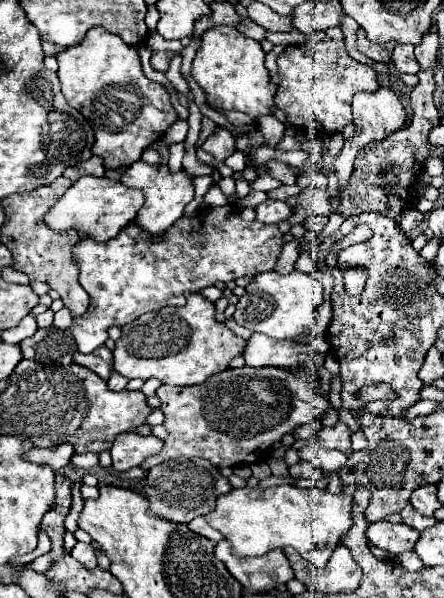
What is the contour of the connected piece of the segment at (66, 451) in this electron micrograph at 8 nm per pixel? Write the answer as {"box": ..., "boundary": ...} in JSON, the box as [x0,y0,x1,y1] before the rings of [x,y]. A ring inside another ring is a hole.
{"box":[24,443,74,471],"boundary":[[[62,443],[58,447],[50,447],[50,449],[38,449],[32,447],[28,453],[24,453],[24,459],[30,463],[38,463],[38,465],[48,465],[54,471],[62,469],[64,465],[70,463],[70,457],[74,455],[74,449],[70,443]]]}

